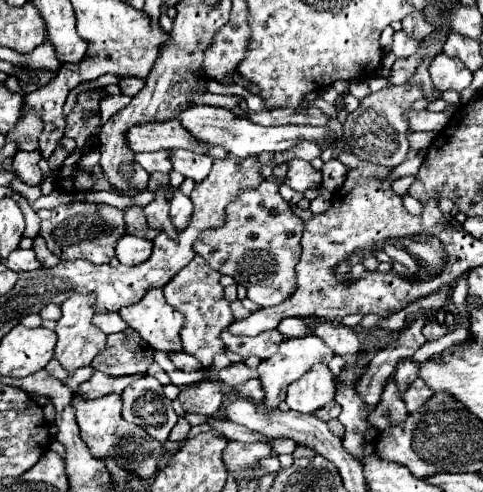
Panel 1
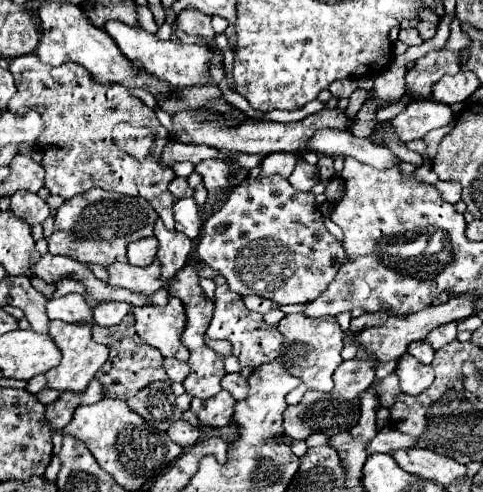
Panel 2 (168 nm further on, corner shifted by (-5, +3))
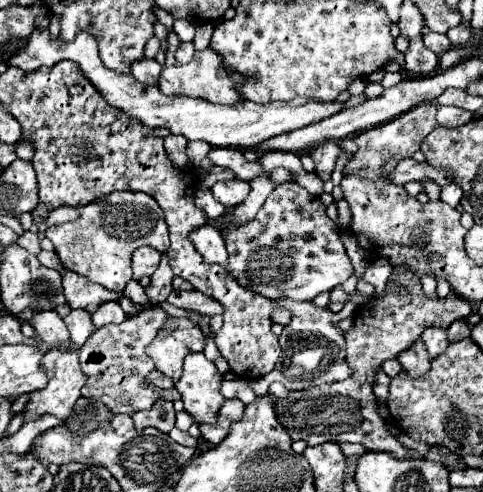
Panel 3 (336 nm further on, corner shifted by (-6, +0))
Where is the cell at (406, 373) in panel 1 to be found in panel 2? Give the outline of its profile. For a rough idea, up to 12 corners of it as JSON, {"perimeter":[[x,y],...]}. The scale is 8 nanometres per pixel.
{"perimeter":[[415,341],[407,349],[419,363],[433,361],[433,347],[425,341]]}

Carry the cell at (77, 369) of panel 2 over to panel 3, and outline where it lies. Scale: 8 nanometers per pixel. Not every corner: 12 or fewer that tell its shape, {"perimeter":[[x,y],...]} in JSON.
{"perimeter":[[74,348],[44,354],[48,386],[30,394],[24,422],[64,422],[86,376]]}

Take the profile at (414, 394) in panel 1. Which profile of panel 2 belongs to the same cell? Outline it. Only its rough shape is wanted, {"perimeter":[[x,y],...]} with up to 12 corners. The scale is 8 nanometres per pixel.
{"perimeter":[[409,353],[395,373],[401,391],[421,395],[435,379],[431,365]]}

